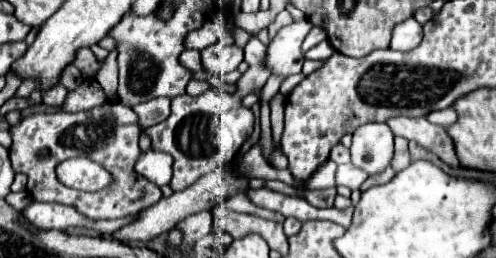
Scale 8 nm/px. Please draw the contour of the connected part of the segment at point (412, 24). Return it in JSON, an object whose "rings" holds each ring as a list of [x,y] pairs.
{"rings":[[[408,18],[394,28],[390,48],[408,52],[408,50],[414,50],[420,42],[422,42],[422,26],[414,18]]]}

